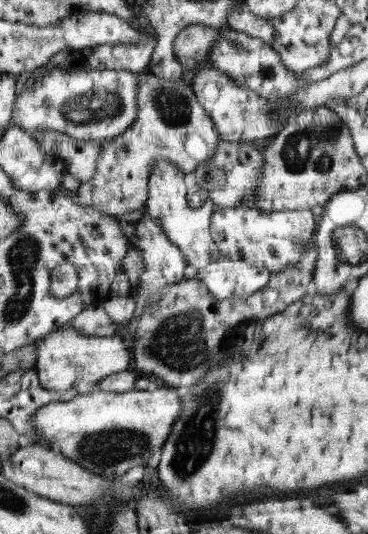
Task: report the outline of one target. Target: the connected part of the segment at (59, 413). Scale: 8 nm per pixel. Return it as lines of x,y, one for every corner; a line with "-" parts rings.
159,385
157,389
154,391
148,390
140,390
133,388
127,392
111,392
111,391
100,391
98,388
95,391
91,391
90,393
85,393
84,395
77,395
71,400
67,401
52,401
47,406
43,408
39,408
35,415
33,416
33,424
35,424
35,432
37,432
37,436
47,444
50,443
50,448
53,448
57,452
61,452
63,456
67,456
69,460
73,460
73,462
77,462
77,464
81,464
85,470
89,470
89,472
93,472
93,474
99,474
99,476
105,476
105,478
109,478
110,480
115,480
115,478
121,478
127,470
133,468
133,466
139,465
147,465
147,460
151,458
151,452
153,452
153,448
160,448
161,446
165,446
165,441
169,439
169,435
173,432
173,423
177,422
181,413
181,396
177,394
177,390
171,387
165,387

